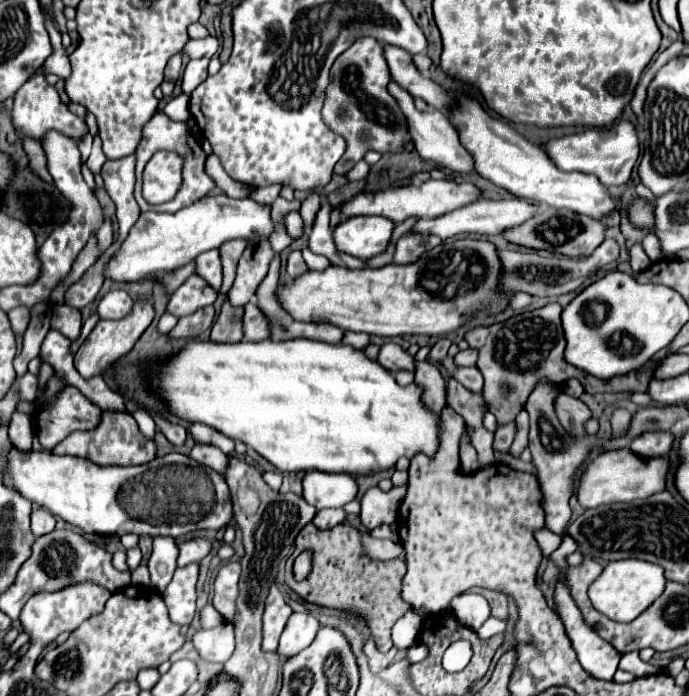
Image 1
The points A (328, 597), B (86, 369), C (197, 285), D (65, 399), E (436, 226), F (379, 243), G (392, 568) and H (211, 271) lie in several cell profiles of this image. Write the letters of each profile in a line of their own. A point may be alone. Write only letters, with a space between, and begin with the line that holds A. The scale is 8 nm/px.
A G
B
C
D
E
F
H

